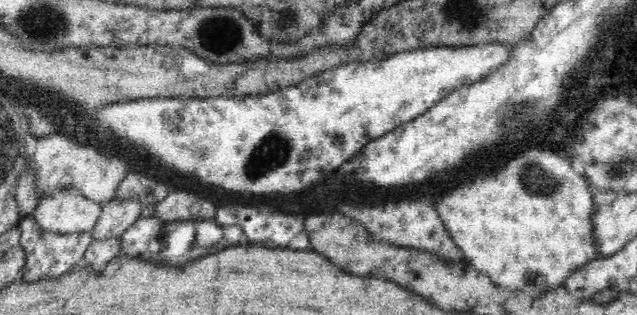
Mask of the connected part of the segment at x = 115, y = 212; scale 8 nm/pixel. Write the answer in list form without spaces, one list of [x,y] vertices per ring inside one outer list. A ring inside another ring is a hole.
[[[134,200],[101,204],[101,215],[94,225],[92,240],[121,237],[142,216],[142,203]]]

